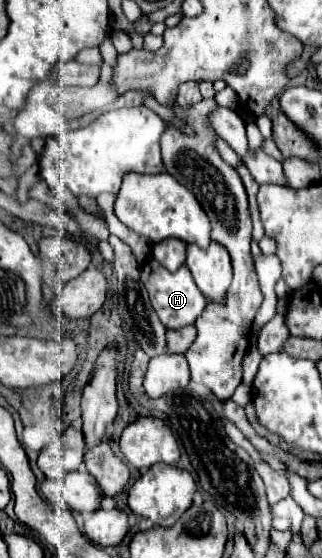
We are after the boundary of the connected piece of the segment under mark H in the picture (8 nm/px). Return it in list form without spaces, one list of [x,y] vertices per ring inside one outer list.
[[[147,259],[141,265],[141,281],[149,291],[149,299],[151,305],[157,313],[157,317],[161,319],[161,323],[167,329],[181,329],[185,325],[193,325],[195,319],[199,317],[199,313],[205,309],[207,299],[203,297],[203,293],[199,291],[199,287],[195,285],[191,271],[187,269],[187,265],[183,265],[181,269],[177,269],[175,273],[169,273],[167,269],[163,269],[163,265],[159,265],[155,259]]]

